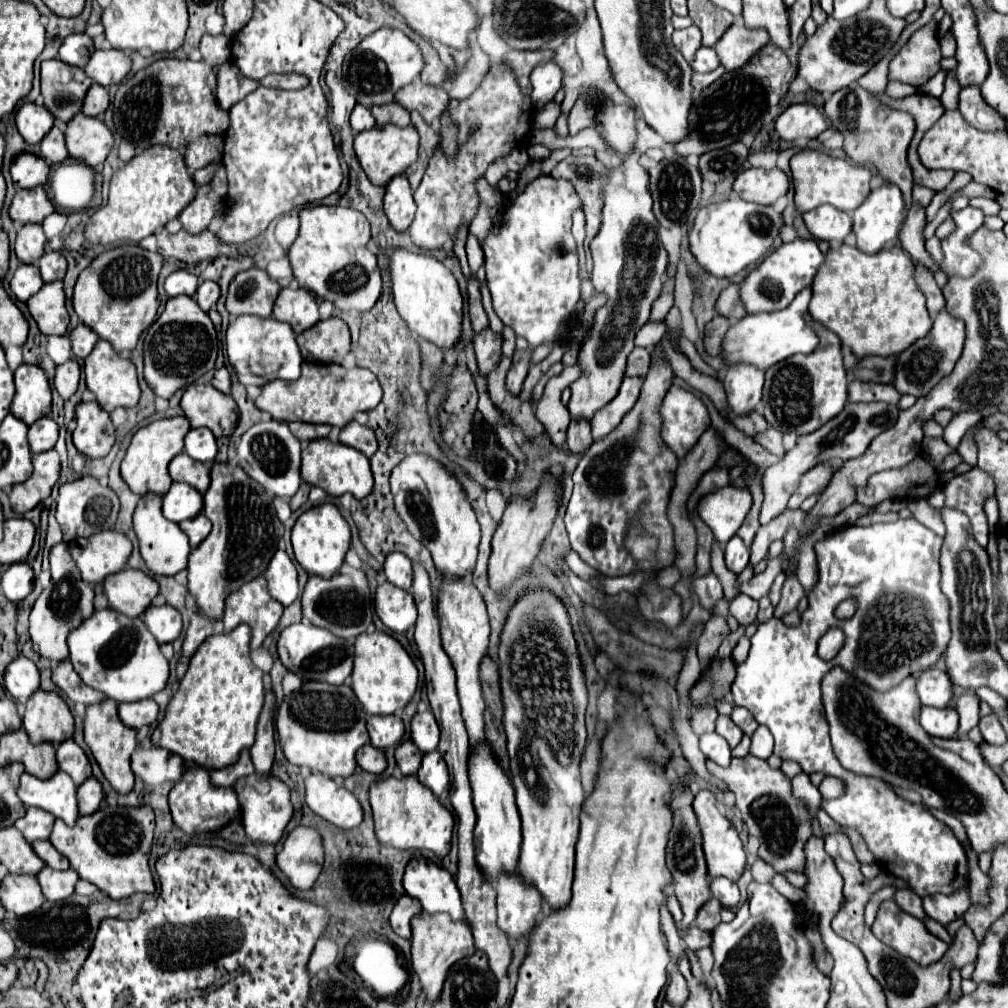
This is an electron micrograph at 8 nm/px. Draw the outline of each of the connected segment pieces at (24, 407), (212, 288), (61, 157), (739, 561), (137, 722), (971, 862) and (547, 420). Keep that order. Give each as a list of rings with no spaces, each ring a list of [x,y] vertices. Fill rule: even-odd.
[[[20,364],[14,372],[14,382],[16,394],[10,406],[10,414],[28,426],[50,414],[50,384],[40,366]]]
[[[210,280],[200,282],[198,292],[196,292],[196,300],[204,312],[208,312],[210,306],[214,306],[218,302],[218,298],[220,298],[220,288],[216,282],[210,282]]]
[[[54,126],[40,142],[40,156],[48,164],[60,164],[68,158],[68,150],[64,146],[64,132],[58,126]]]
[[[734,536],[726,548],[724,548],[724,562],[726,562],[726,568],[734,574],[740,574],[746,566],[748,566],[748,560],[750,560],[750,552],[748,548],[744,546],[744,542]]]
[[[152,698],[138,700],[132,704],[118,704],[118,714],[120,720],[130,728],[150,726],[158,718],[158,704]]]
[[[970,850],[966,856],[968,856],[968,866],[970,866],[970,896],[972,896],[972,904],[980,904],[980,900],[988,898],[986,896],[988,880],[986,880],[986,874],[978,866],[978,852]]]
[[[576,366],[564,368],[558,376],[550,378],[550,382],[544,388],[542,398],[536,404],[536,416],[546,426],[546,432],[550,434],[552,442],[562,446],[566,440],[566,428],[570,424],[570,412],[561,401],[561,394],[568,384],[572,384],[578,378],[580,370]]]

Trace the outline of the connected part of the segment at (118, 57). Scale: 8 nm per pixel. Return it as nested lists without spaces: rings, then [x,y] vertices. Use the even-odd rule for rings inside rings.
[[[94,50],[84,72],[98,84],[120,84],[132,68],[132,60],[122,50]]]

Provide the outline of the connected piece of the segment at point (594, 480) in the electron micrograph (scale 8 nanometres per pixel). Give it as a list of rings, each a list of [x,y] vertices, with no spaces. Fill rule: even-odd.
[[[654,344],[652,364],[638,402],[610,434],[592,442],[574,472],[574,492],[564,518],[570,546],[586,564],[604,576],[626,576],[638,570],[650,570],[648,562],[632,560],[624,548],[624,536],[632,520],[640,520],[644,530],[658,538],[658,560],[666,566],[672,562],[674,530],[666,518],[666,506],[678,458],[660,436],[660,404],[672,386],[672,378],[674,372],[662,346]]]

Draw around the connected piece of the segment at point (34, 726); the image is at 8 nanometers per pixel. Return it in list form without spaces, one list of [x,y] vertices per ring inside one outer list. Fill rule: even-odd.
[[[34,692],[26,702],[22,720],[32,744],[60,744],[74,734],[72,712],[56,692]]]

